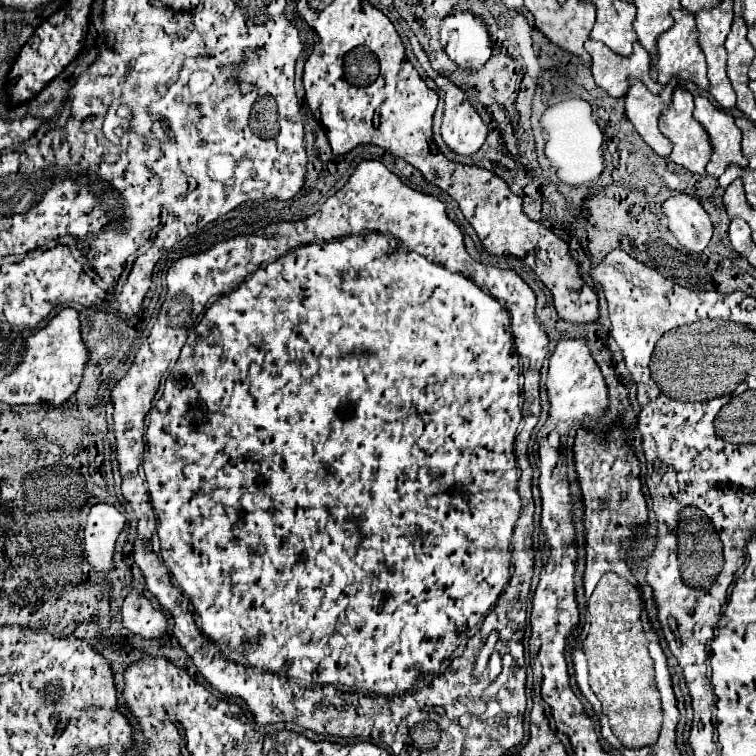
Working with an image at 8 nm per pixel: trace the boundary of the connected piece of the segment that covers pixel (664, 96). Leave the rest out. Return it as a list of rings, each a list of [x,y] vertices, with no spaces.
[[[632,80],[628,94],[624,96],[626,102],[626,116],[634,124],[636,132],[642,136],[642,140],[658,154],[658,156],[670,156],[672,142],[662,136],[658,130],[658,118],[660,114],[672,104],[672,92],[676,88],[678,80],[668,84],[662,94],[652,94],[640,80]]]

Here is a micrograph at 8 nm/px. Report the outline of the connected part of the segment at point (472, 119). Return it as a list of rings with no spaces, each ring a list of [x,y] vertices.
[[[438,78],[438,88],[444,92],[444,118],[442,118],[442,138],[458,154],[476,152],[488,134],[486,124],[472,108],[466,92],[450,82],[448,78]]]

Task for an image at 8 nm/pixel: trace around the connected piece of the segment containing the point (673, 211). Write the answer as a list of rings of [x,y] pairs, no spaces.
[[[676,194],[662,204],[662,214],[668,220],[668,230],[676,236],[680,246],[684,246],[696,254],[700,254],[708,246],[708,242],[712,238],[712,222],[696,198],[688,196],[688,194]]]

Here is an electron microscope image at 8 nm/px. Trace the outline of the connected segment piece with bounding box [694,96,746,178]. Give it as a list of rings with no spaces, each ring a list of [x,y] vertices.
[[[696,96],[694,104],[696,104],[694,118],[706,128],[706,132],[712,140],[712,146],[714,146],[706,172],[714,178],[720,178],[724,174],[724,170],[732,164],[746,168],[746,160],[740,152],[742,132],[734,124],[734,118],[722,110],[718,110],[704,96]]]

